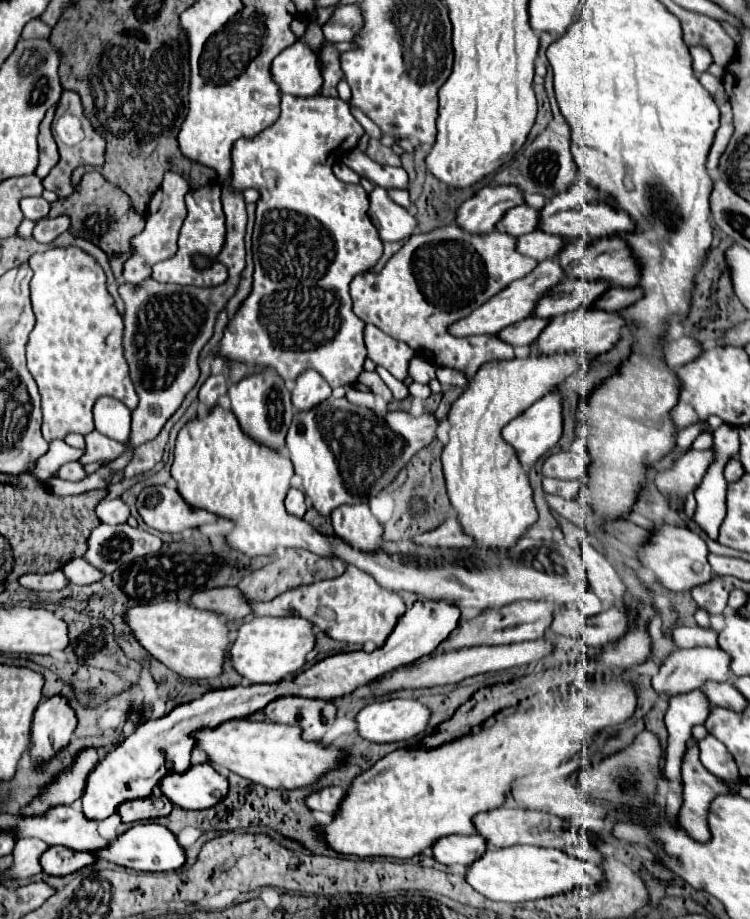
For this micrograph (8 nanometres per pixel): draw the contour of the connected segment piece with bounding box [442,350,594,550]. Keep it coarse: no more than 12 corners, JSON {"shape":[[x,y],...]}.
{"shape":[[586,350],[488,362],[452,404],[450,504],[478,548],[538,520],[502,426]]}

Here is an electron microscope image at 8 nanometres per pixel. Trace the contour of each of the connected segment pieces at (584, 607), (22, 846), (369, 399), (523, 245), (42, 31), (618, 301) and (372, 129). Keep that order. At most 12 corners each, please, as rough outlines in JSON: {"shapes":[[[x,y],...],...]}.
{"shapes":[[[592,590],[580,600],[580,612],[592,618],[602,612],[602,602]],[[38,838],[16,842],[14,876],[42,872],[40,856],[48,846]],[[346,388],[346,398],[354,404],[374,410],[374,394]],[[530,232],[518,238],[518,252],[538,262],[556,258],[566,236]],[[40,18],[24,26],[22,38],[46,38],[50,26]],[[612,286],[596,306],[622,312],[642,298],[638,286],[618,290]],[[350,106],[351,113],[371,138],[382,132],[360,109]]]}

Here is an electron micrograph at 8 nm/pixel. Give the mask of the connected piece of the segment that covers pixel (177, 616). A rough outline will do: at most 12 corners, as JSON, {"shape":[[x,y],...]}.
{"shape":[[186,602],[126,612],[134,640],[182,678],[222,674],[228,626]]}

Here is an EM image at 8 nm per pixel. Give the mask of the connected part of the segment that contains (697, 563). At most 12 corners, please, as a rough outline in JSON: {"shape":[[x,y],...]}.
{"shape":[[658,534],[638,562],[664,588],[684,592],[712,580],[700,534]]}

